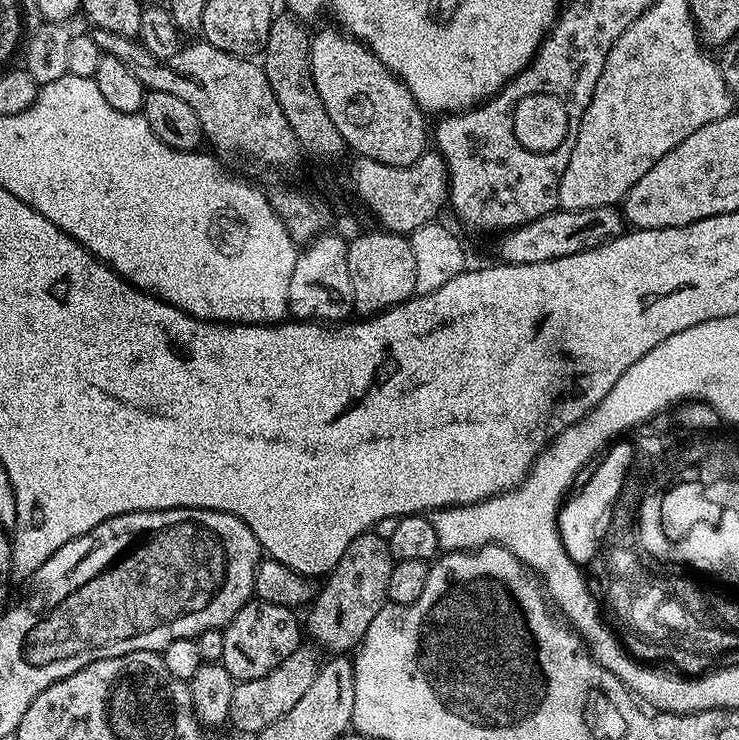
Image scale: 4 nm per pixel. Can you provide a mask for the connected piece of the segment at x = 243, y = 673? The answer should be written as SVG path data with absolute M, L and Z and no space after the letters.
M251 599L234 614L224 634L224 669L239 682L268 676L284 659L289 658L296 648L301 647L302 620L293 609L274 606L274 602Z

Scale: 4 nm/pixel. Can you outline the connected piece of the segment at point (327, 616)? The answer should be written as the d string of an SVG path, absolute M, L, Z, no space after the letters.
M375 531L364 532L346 546L346 554L342 554L331 572L327 573L324 589L315 593L308 620L306 616L306 632L312 635L311 643L317 649L325 648L328 654L348 654L359 645L378 610L389 603L388 587L393 563L387 539L376 535Z

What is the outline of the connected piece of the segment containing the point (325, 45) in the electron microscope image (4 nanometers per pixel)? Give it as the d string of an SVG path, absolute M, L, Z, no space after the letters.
M332 28L322 29L310 40L312 77L322 98L322 106L326 106L326 114L330 114L334 126L338 126L338 134L342 134L345 145L351 151L353 148L353 153L390 166L410 166L430 144L429 129L428 132L424 129L425 113L416 105L405 84L365 44L360 43L354 36Z

